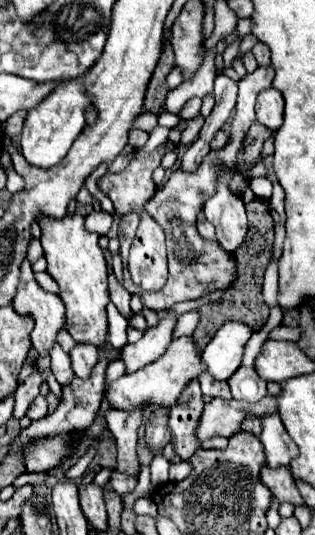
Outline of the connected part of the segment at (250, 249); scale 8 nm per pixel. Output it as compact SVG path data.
M255 198L253 202L245 204L247 208L247 218L249 218L249 232L247 232L247 240L245 244L233 254L237 260L237 280L233 282L233 286L229 290L225 290L225 296L221 302L213 302L213 304L205 304L201 306L201 320L199 326L193 334L195 344L199 350L203 350L209 340L215 336L215 332L231 320L249 324L253 330L259 330L269 316L269 308L263 302L263 294L261 294L261 286L263 286L263 274L269 266L271 260L271 244L273 244L273 218L269 214L267 204L261 198Z

